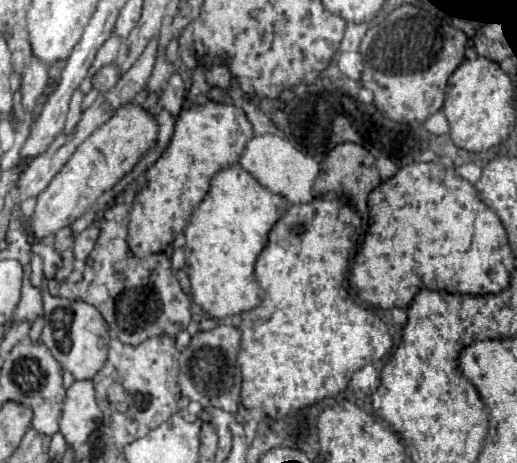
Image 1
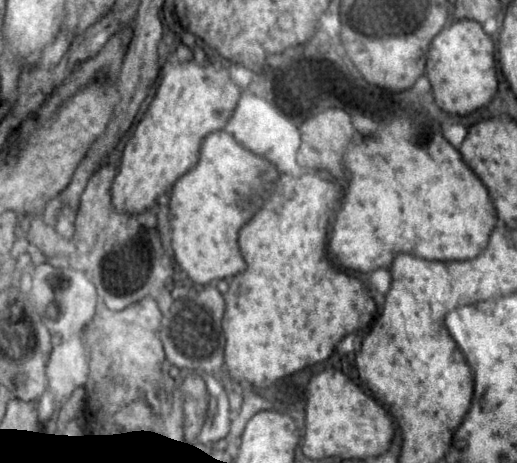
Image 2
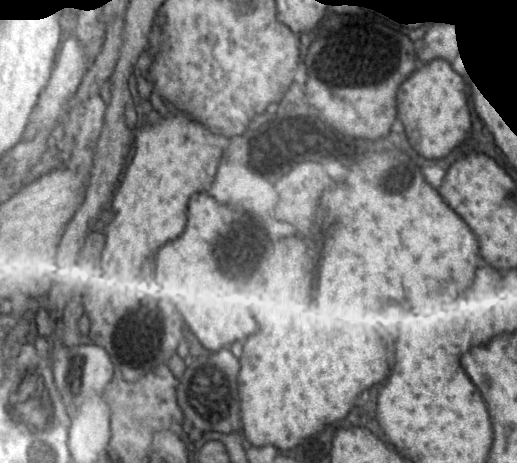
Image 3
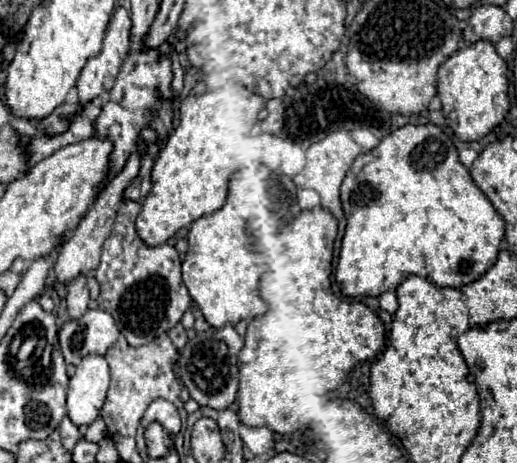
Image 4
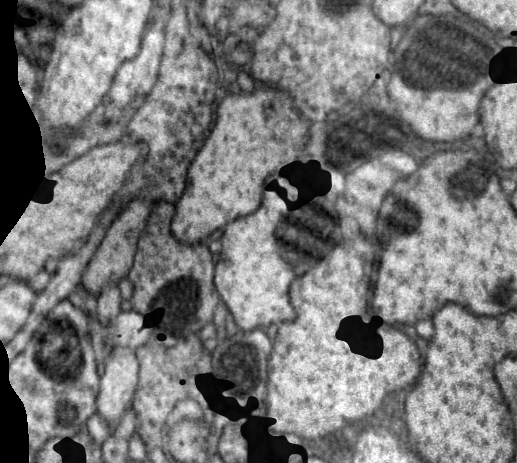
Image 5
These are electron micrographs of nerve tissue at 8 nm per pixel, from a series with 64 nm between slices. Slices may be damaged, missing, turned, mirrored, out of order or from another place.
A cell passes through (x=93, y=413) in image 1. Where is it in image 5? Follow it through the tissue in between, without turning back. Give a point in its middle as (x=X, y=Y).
(x=119, y=382)

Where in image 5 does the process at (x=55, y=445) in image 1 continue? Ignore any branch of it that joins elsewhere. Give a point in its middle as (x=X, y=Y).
(x=99, y=429)

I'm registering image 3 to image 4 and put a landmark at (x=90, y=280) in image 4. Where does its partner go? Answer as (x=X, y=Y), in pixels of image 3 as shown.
(x=82, y=315)

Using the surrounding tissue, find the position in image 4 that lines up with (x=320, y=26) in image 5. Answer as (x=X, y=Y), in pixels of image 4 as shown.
(x=275, y=2)

